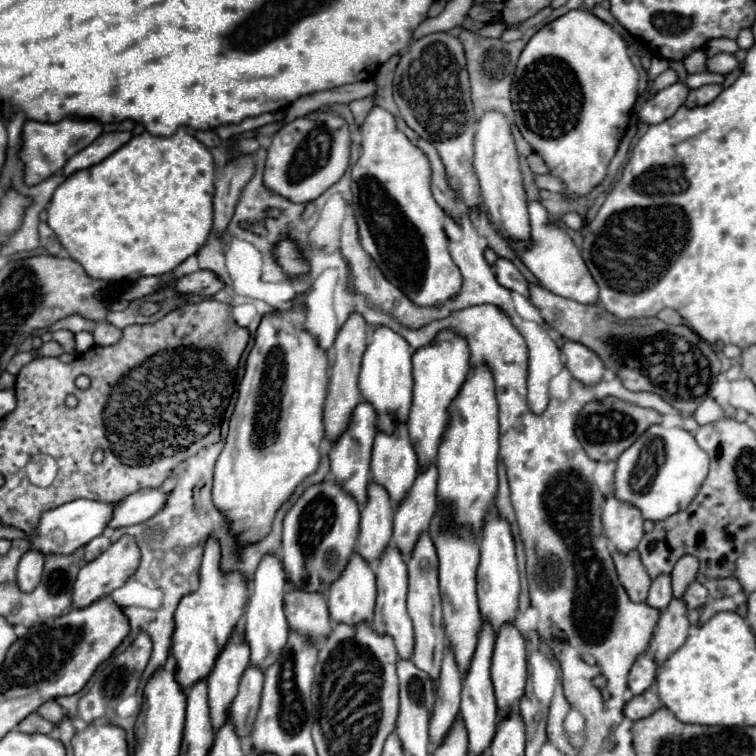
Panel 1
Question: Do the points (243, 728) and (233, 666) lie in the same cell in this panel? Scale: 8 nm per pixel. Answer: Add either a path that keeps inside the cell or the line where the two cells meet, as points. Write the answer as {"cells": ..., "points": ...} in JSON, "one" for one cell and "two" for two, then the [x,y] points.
{"cells":"two","points":[[228,714],[234,698],[238,695],[242,674],[251,665]]}

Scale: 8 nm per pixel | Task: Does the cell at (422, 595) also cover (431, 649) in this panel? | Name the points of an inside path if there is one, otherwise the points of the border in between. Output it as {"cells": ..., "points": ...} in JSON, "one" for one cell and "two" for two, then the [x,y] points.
{"cells":"one","points":[[426,623]]}

